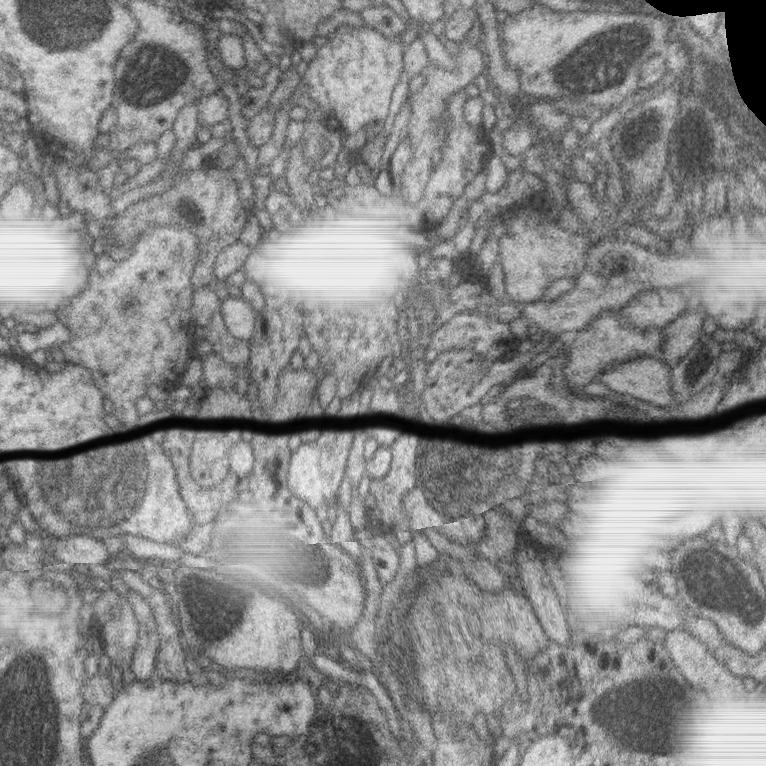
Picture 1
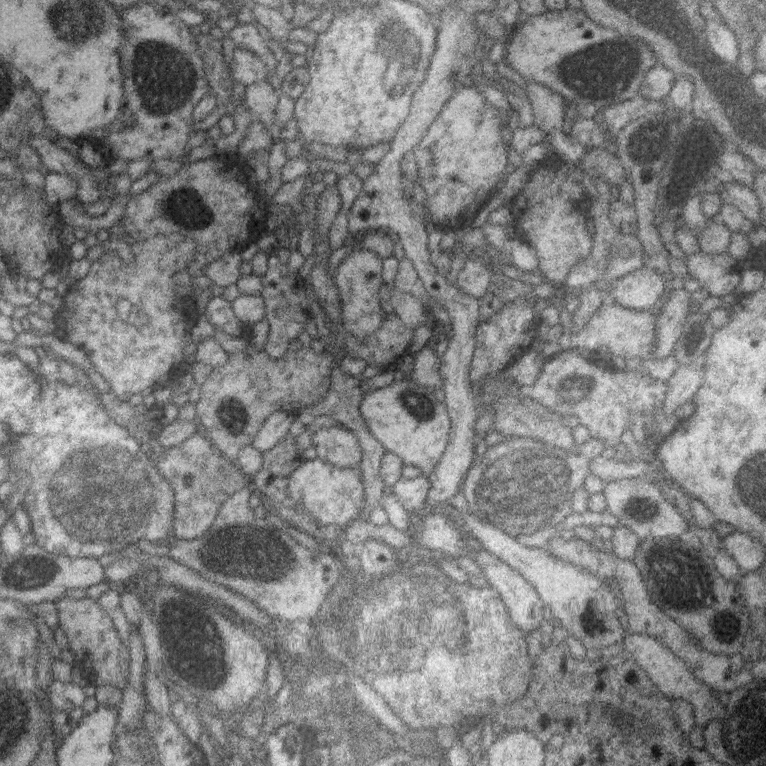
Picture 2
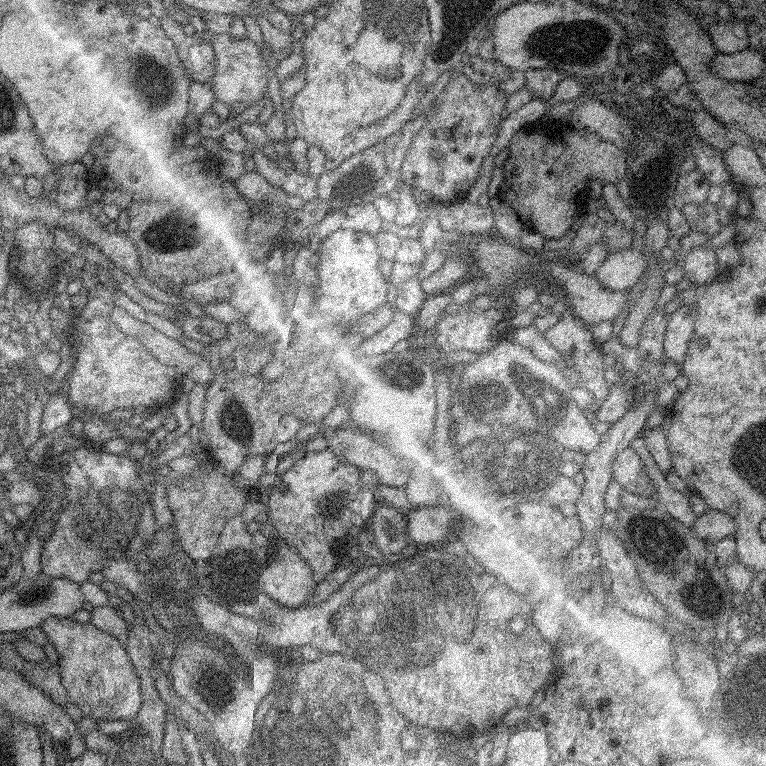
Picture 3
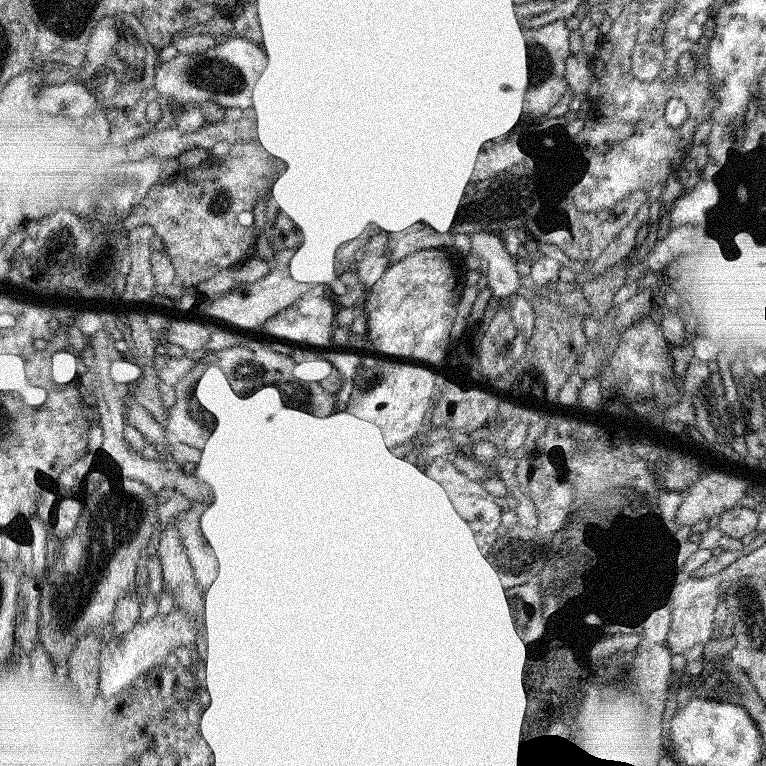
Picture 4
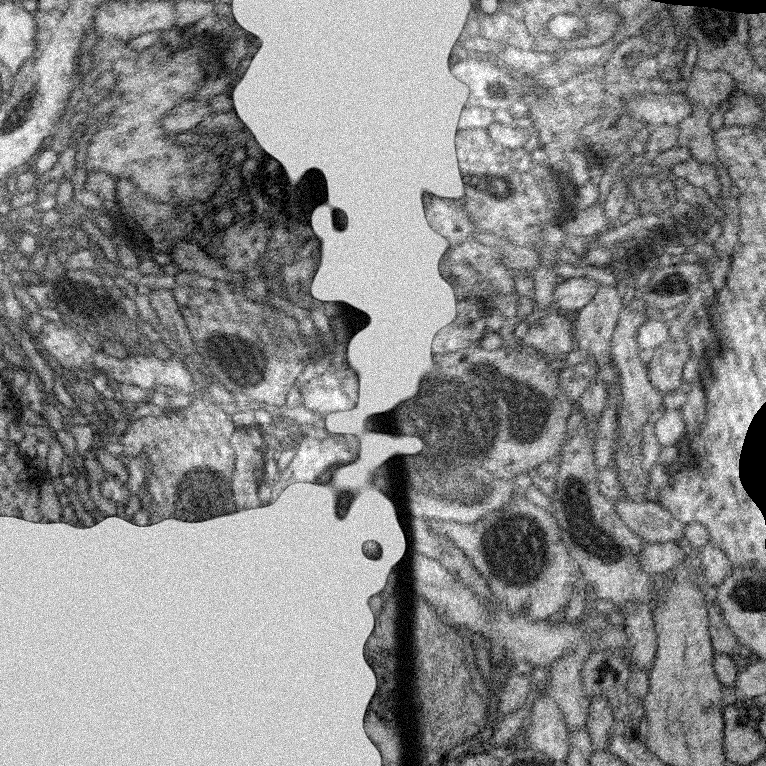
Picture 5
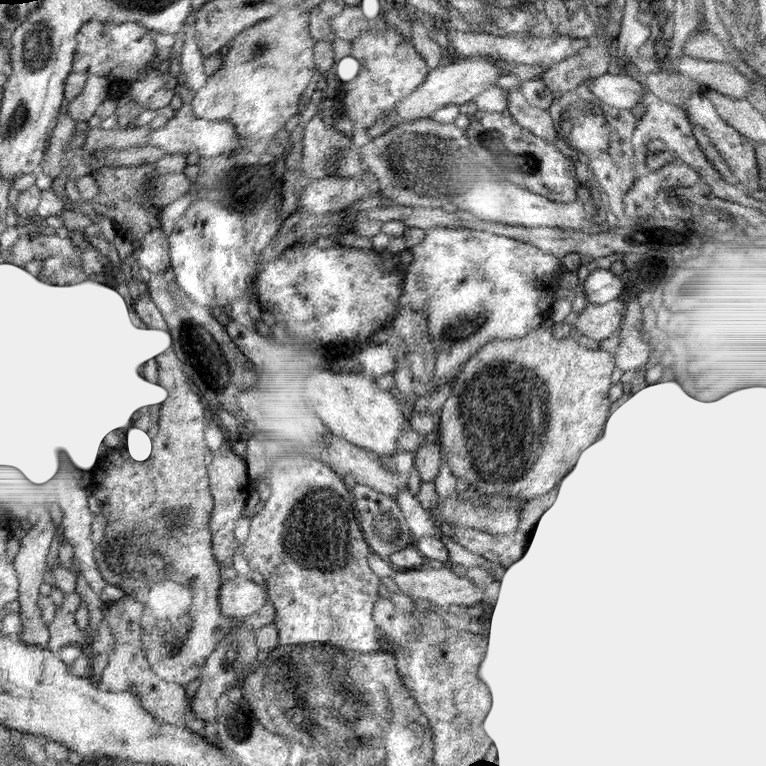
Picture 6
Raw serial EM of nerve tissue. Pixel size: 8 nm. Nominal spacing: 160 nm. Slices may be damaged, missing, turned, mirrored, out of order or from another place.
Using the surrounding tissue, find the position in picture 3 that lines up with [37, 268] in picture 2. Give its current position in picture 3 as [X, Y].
[42, 291]

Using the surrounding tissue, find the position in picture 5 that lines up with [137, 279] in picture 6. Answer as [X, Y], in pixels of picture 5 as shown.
[141, 269]

